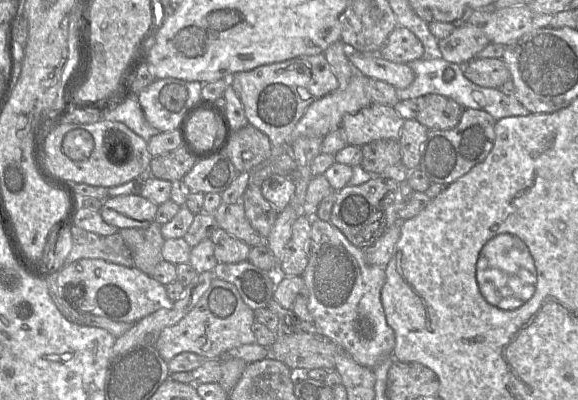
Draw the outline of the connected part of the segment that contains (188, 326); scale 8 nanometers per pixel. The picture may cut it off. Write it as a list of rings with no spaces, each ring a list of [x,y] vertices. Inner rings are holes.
[[[215,277],[193,309],[177,324],[161,332],[155,348],[165,361],[170,361],[183,352],[218,359],[231,348],[256,343],[252,331],[255,321],[254,310],[243,301],[237,288],[232,283]]]

